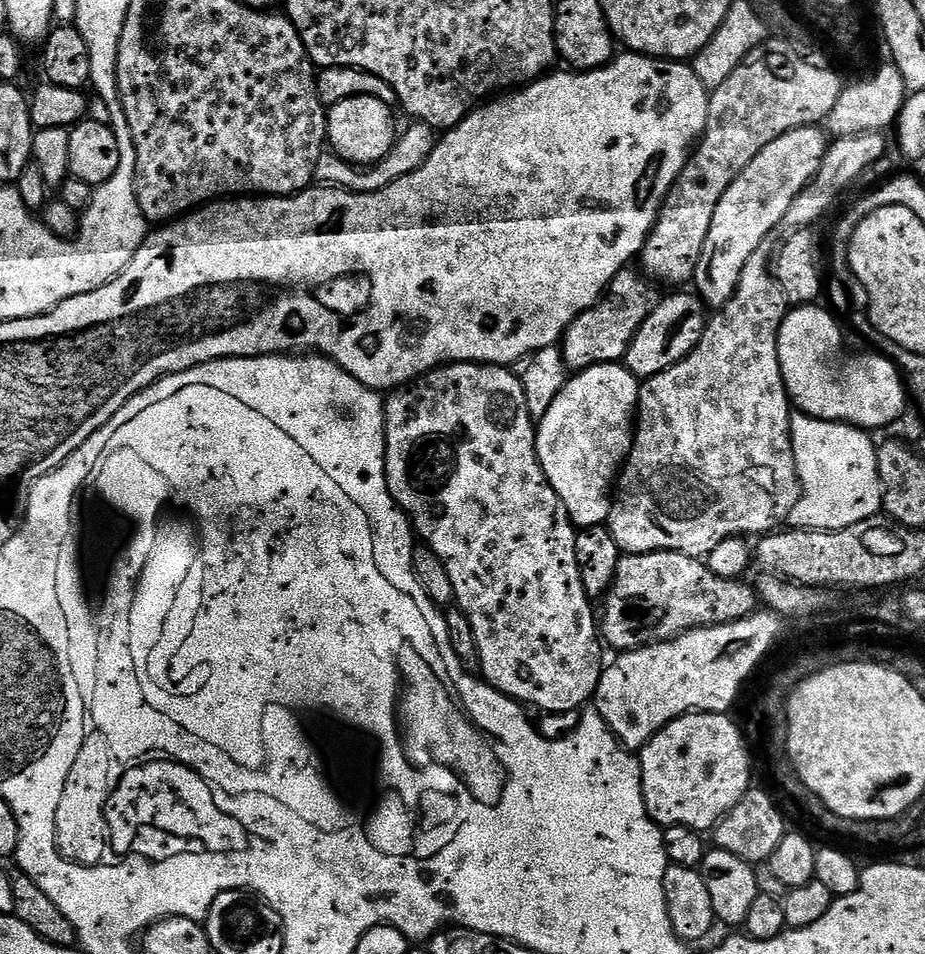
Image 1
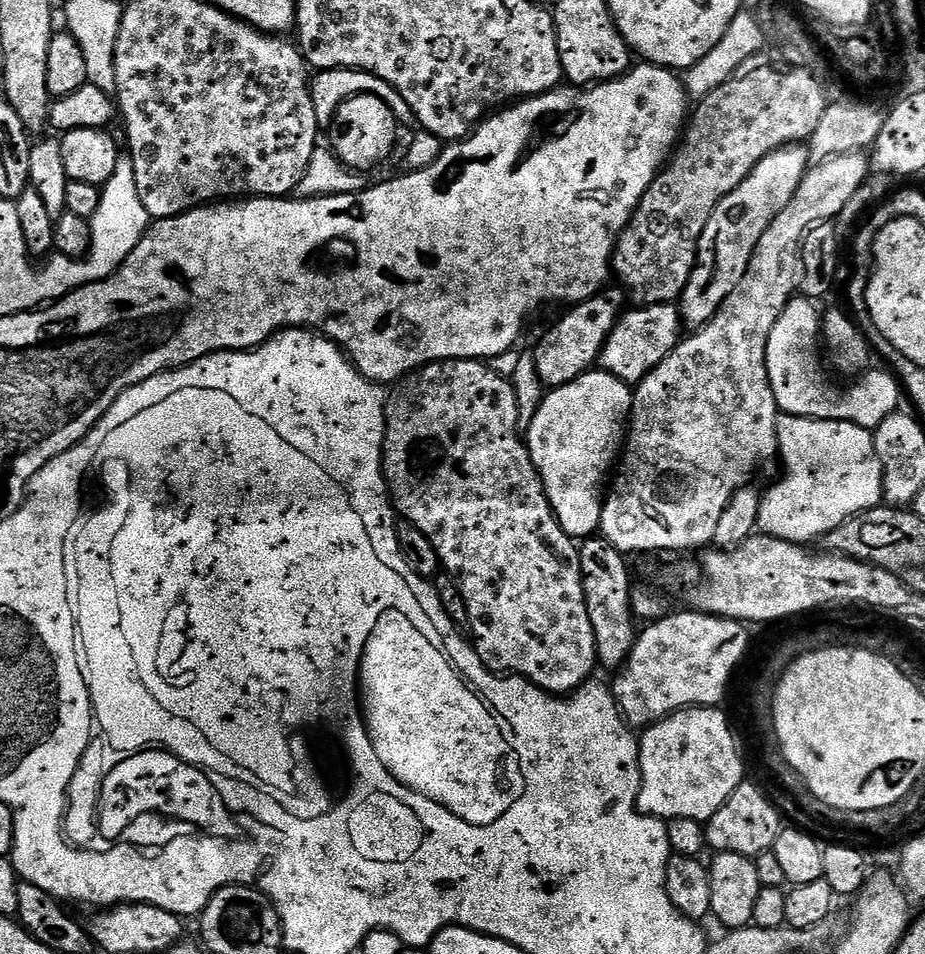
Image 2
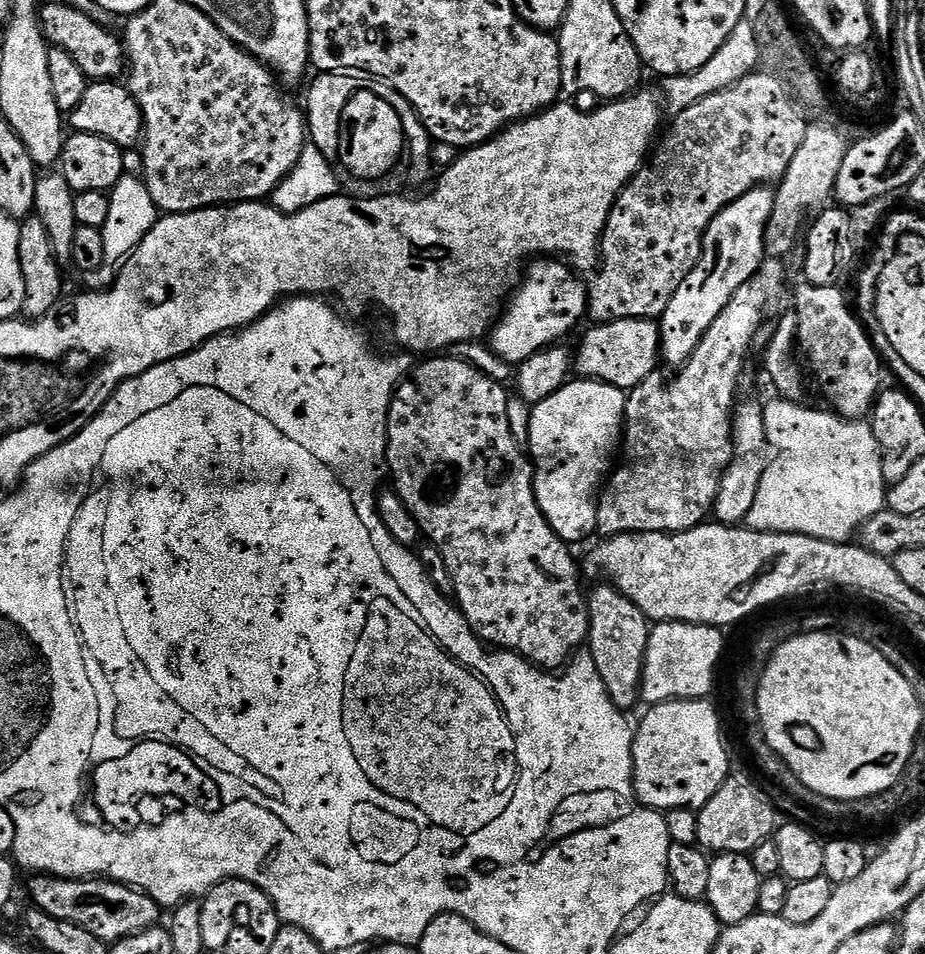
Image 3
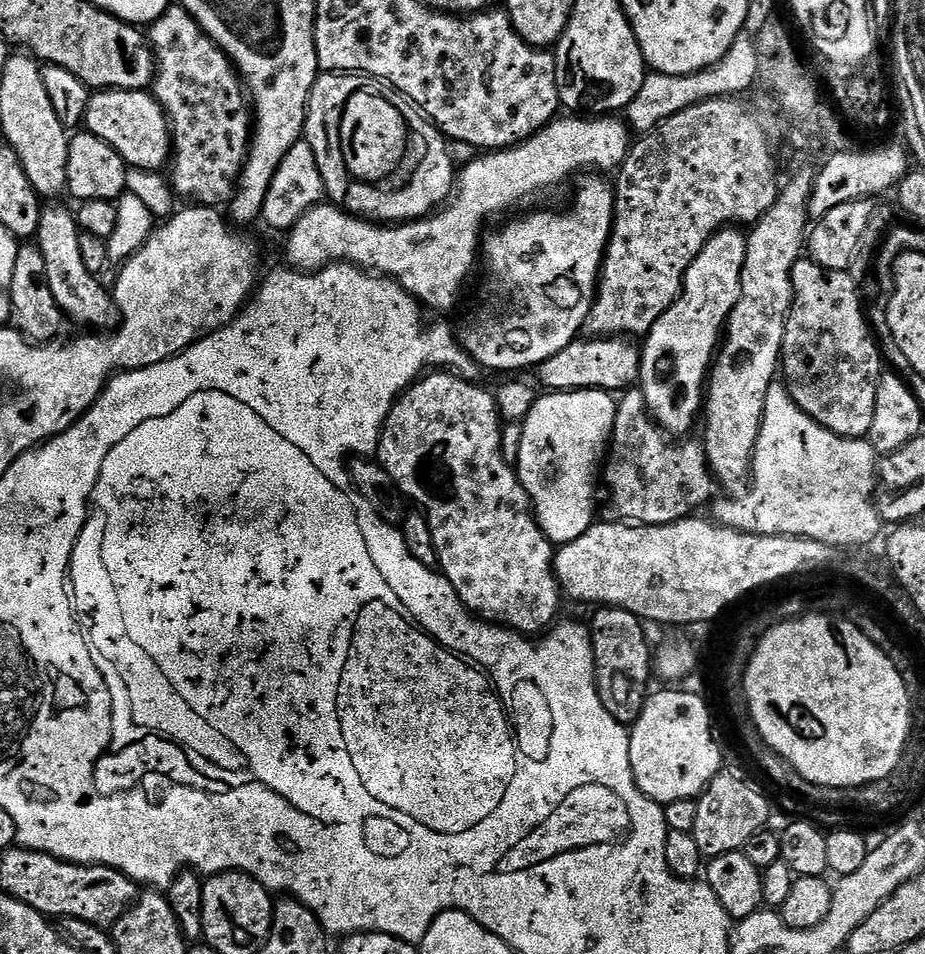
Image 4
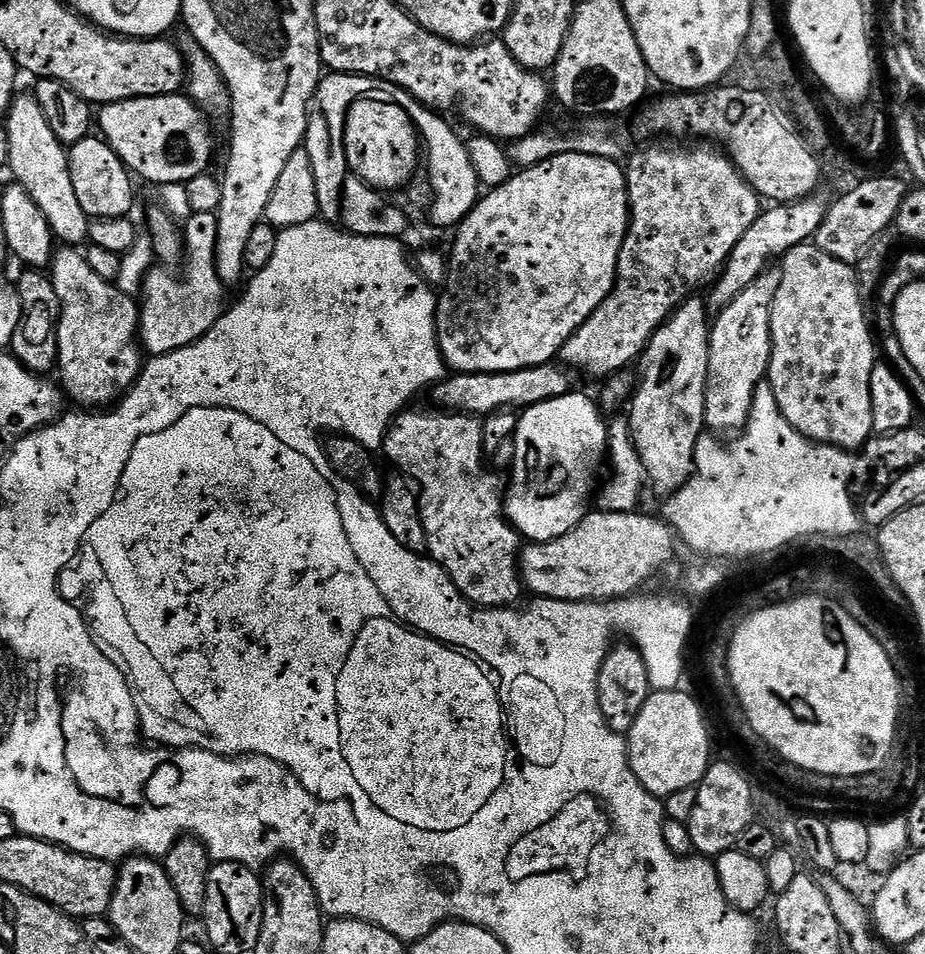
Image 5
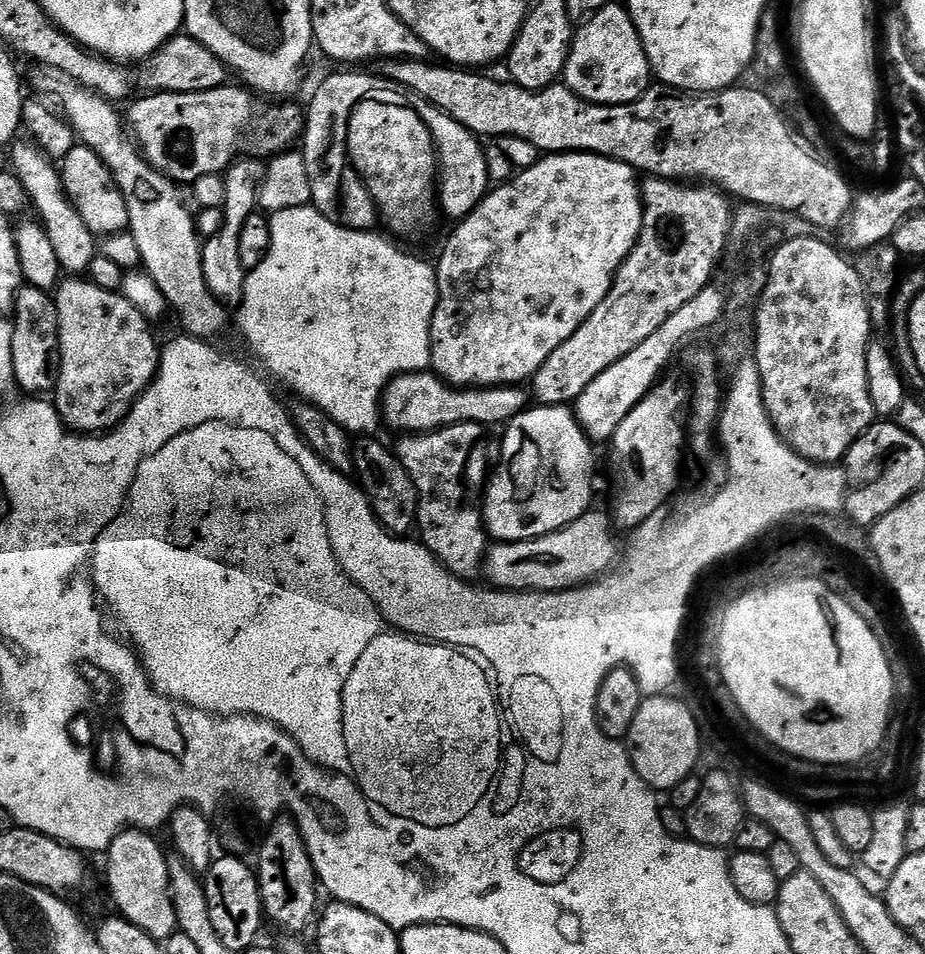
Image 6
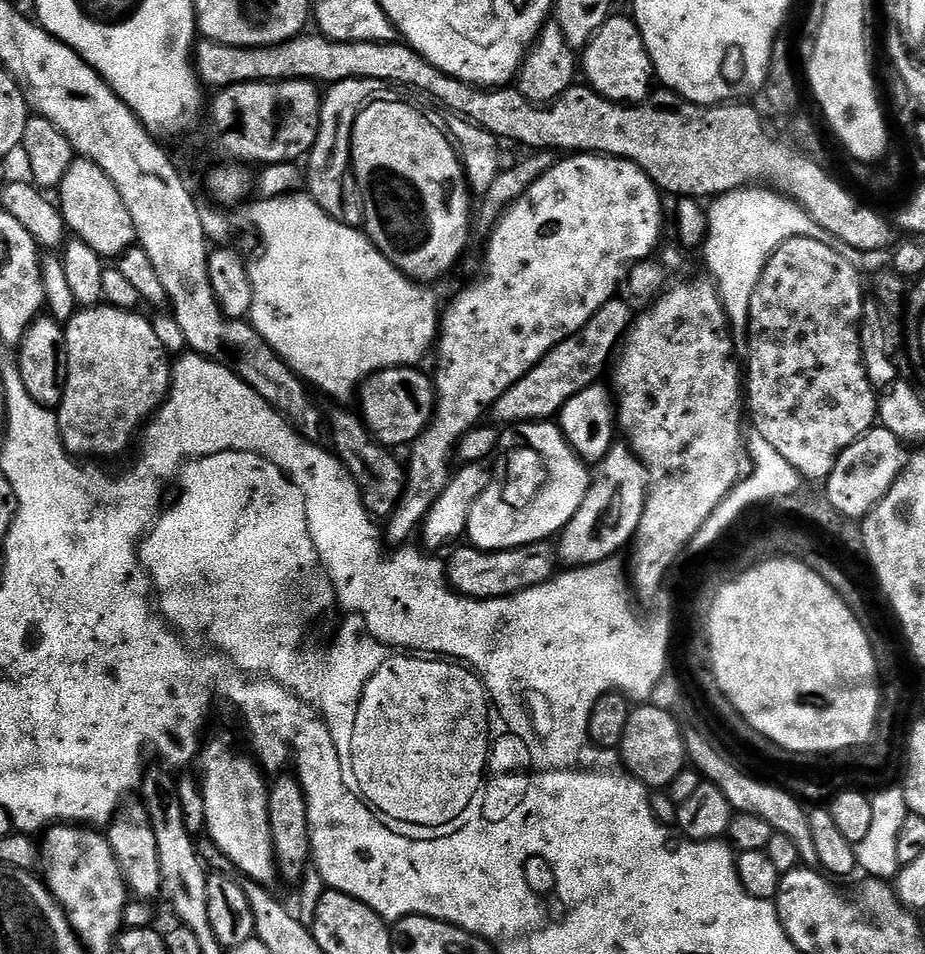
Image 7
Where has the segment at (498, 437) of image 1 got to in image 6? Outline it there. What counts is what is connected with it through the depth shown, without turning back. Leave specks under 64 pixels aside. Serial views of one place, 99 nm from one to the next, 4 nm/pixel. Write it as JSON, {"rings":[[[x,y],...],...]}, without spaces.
{"rings":[[[455,424],[449,428],[440,428],[437,432],[404,434],[394,444],[396,456],[402,466],[406,466],[416,493],[420,495],[416,507],[416,528],[421,536],[419,539],[425,548],[436,555],[436,561],[447,572],[469,582],[475,581],[479,572],[481,575],[490,547],[490,537],[488,529],[484,527],[481,509],[464,505],[464,471],[474,446],[485,439],[484,432],[485,429],[478,424]]]}

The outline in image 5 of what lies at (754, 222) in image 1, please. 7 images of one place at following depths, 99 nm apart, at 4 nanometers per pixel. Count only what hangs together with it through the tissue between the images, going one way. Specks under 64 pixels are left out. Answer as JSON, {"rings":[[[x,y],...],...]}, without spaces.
{"rings":[[[689,298],[669,316],[665,324],[655,332],[652,341],[645,348],[643,356],[638,361],[640,367],[640,384],[635,385],[634,395],[631,397],[632,441],[646,473],[647,483],[660,498],[667,498],[686,483],[692,475],[692,459],[696,444],[705,435],[704,407],[706,406],[706,382],[708,381],[708,367],[710,366],[710,346],[708,333],[710,331],[710,315],[704,309],[704,304],[697,298]]]}

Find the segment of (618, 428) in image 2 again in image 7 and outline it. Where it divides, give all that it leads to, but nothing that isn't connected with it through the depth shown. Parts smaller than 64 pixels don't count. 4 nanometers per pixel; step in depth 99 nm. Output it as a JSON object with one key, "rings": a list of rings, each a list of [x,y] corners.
{"rings":[[[537,420],[515,425],[514,432],[517,432],[517,436],[509,442],[504,453],[499,453],[500,461],[497,462],[496,469],[491,469],[488,485],[474,502],[474,510],[470,510],[466,536],[467,539],[472,539],[469,540],[471,547],[481,548],[484,552],[521,548],[555,537],[563,532],[570,518],[578,514],[578,506],[582,506],[588,493],[589,465],[580,459],[579,454],[570,446],[570,442],[566,442],[559,423]]]}

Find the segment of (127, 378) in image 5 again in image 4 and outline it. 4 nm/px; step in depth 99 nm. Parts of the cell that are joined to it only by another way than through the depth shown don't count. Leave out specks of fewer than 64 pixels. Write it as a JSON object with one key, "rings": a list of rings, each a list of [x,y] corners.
{"rings":[[[60,202],[49,204],[52,205],[44,208],[42,218],[38,222],[34,240],[40,245],[46,258],[46,276],[50,282],[50,291],[54,294],[54,302],[58,302],[60,311],[69,321],[85,324],[88,327],[85,329],[111,329],[118,316],[116,301],[113,293],[104,288],[101,281],[92,276],[90,270],[86,270],[85,264],[82,263],[82,250],[78,246],[81,231],[76,222],[76,213],[71,207],[63,208]]]}

